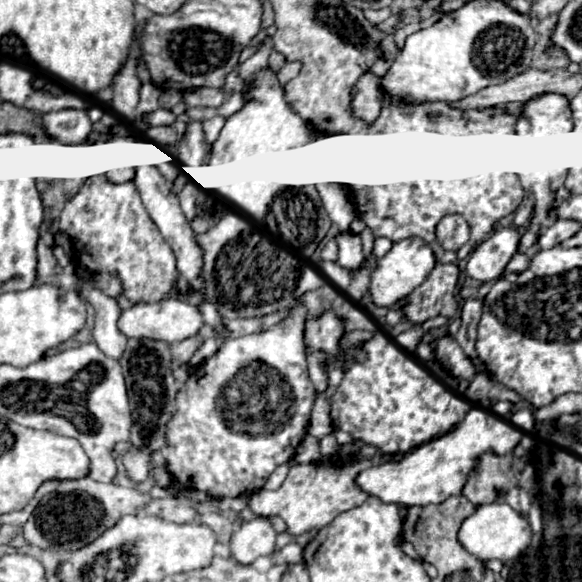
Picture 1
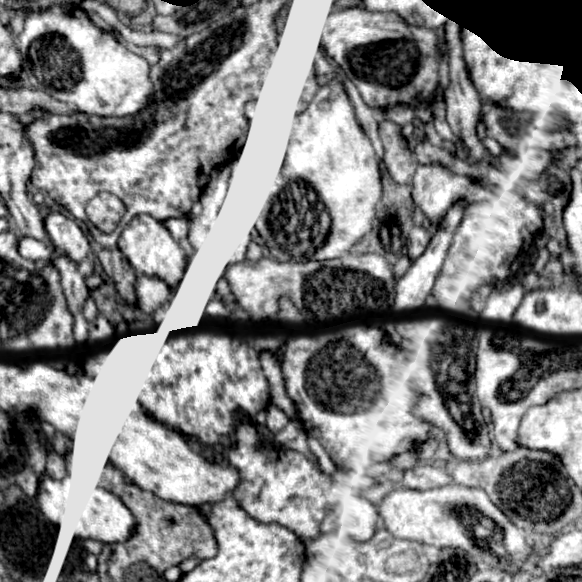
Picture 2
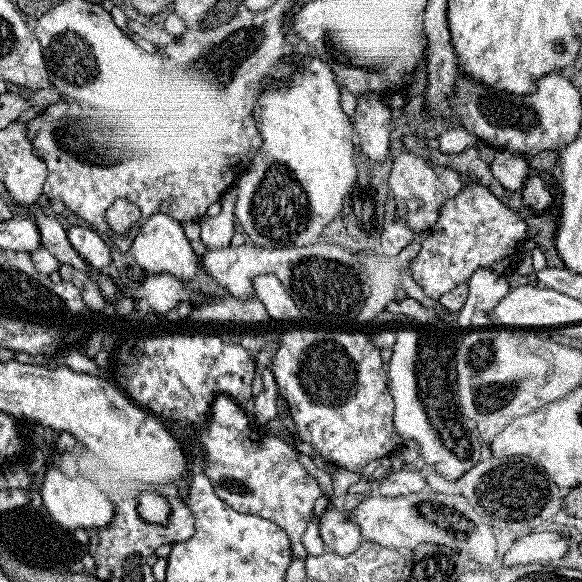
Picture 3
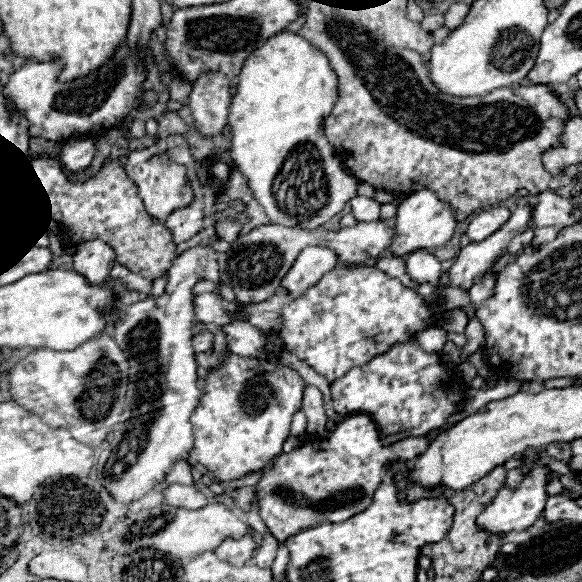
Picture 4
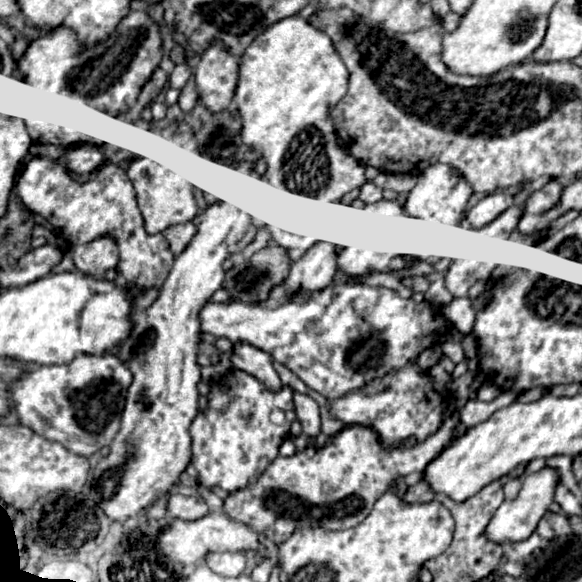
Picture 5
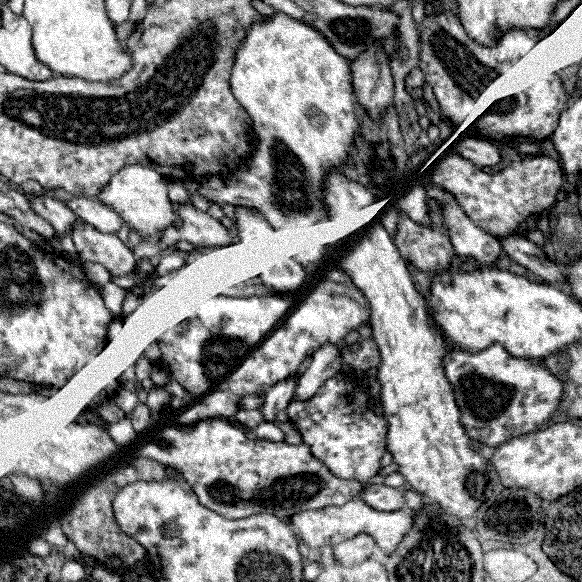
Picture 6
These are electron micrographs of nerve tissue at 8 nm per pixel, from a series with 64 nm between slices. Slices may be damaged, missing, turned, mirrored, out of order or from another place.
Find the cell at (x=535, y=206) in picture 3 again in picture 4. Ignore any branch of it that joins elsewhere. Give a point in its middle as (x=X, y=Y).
(x=108, y=208)

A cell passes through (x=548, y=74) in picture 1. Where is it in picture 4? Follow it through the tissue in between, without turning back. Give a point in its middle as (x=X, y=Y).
(x=581, y=97)

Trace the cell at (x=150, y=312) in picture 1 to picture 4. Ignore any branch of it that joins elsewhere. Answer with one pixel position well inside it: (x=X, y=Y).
(x=352, y=314)

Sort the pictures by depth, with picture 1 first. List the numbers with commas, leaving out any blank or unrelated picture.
1, 2, 3, 4, 5, 6

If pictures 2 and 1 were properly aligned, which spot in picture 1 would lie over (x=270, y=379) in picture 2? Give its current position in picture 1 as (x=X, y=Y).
(x=328, y=405)

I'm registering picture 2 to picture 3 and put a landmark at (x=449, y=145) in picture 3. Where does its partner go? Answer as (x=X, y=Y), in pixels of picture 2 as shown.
(x=465, y=154)

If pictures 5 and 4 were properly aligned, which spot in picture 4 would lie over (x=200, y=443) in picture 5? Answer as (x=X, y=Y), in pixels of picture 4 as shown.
(x=203, y=432)

